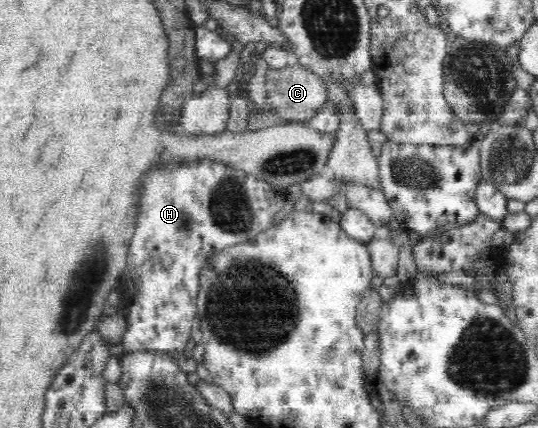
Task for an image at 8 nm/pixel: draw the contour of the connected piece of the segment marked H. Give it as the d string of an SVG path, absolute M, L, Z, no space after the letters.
M208 158L149 173L142 193L141 213L127 251L127 267L121 276L121 304L129 308L125 315L128 330L121 341L123 349L161 353L176 361L183 359L193 319L198 317L196 301L201 289L200 275L209 265L208 261L271 227L275 214L283 211L285 199L285 189L269 183L265 176L254 176Z

